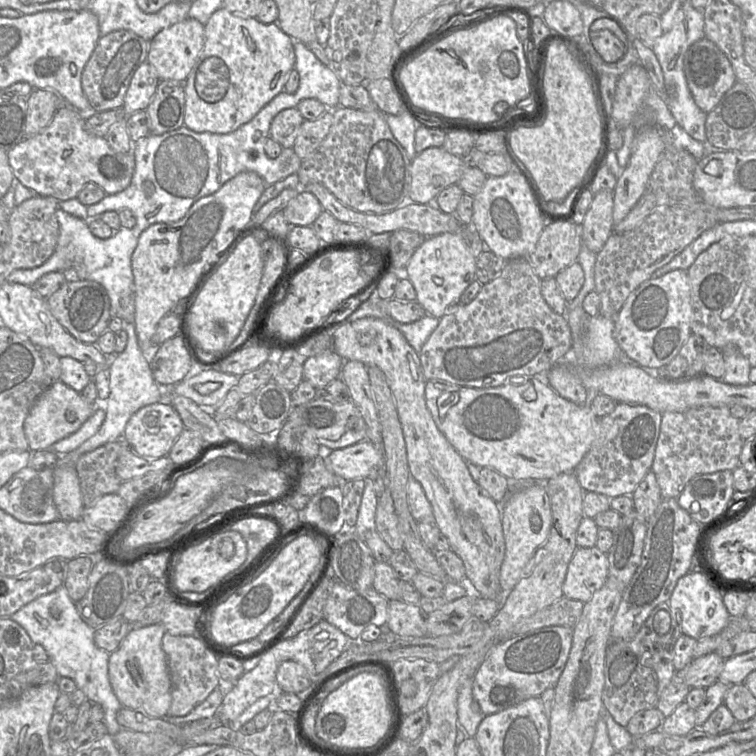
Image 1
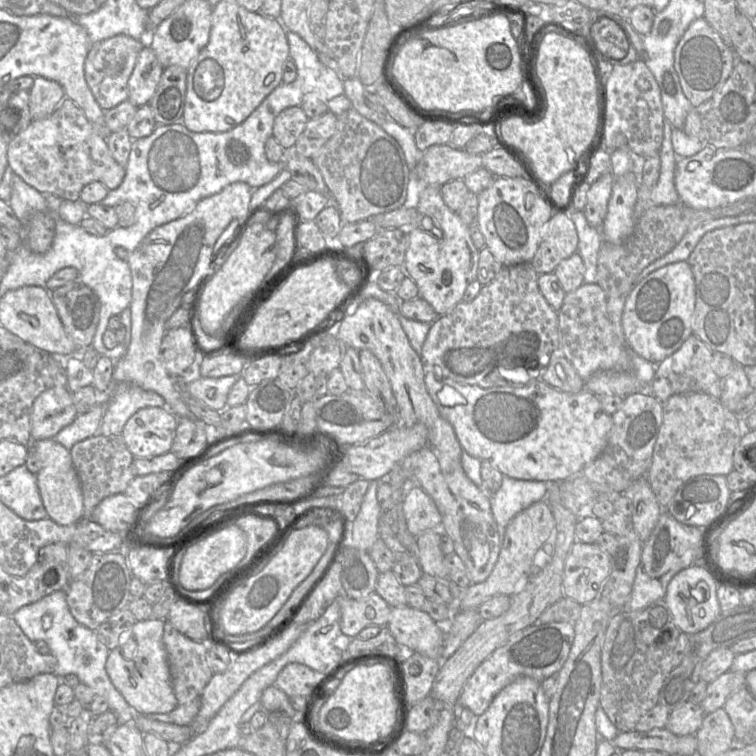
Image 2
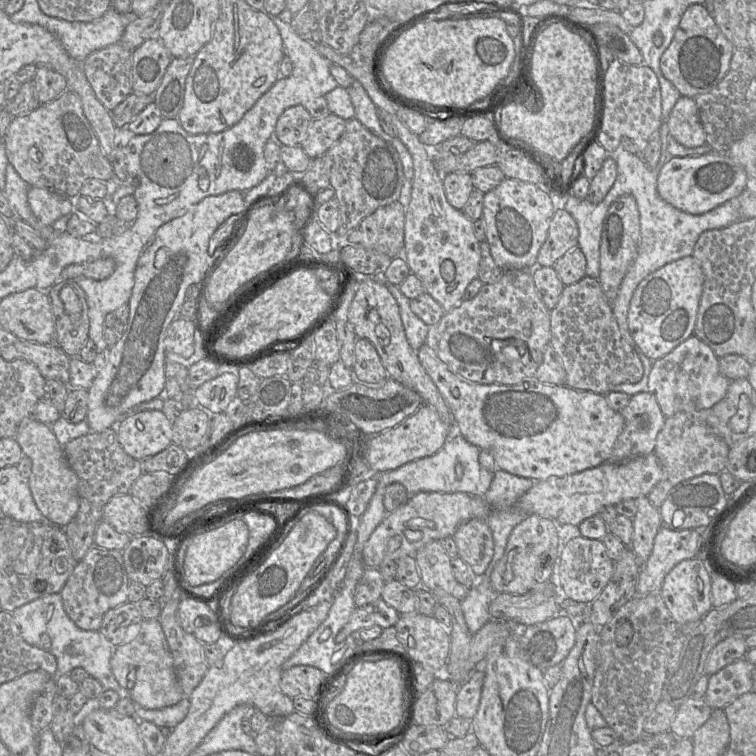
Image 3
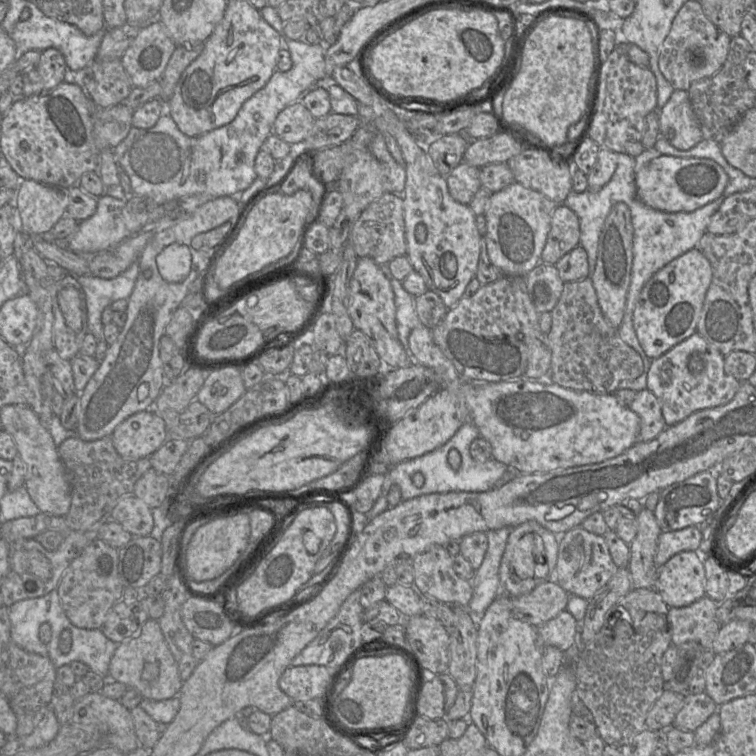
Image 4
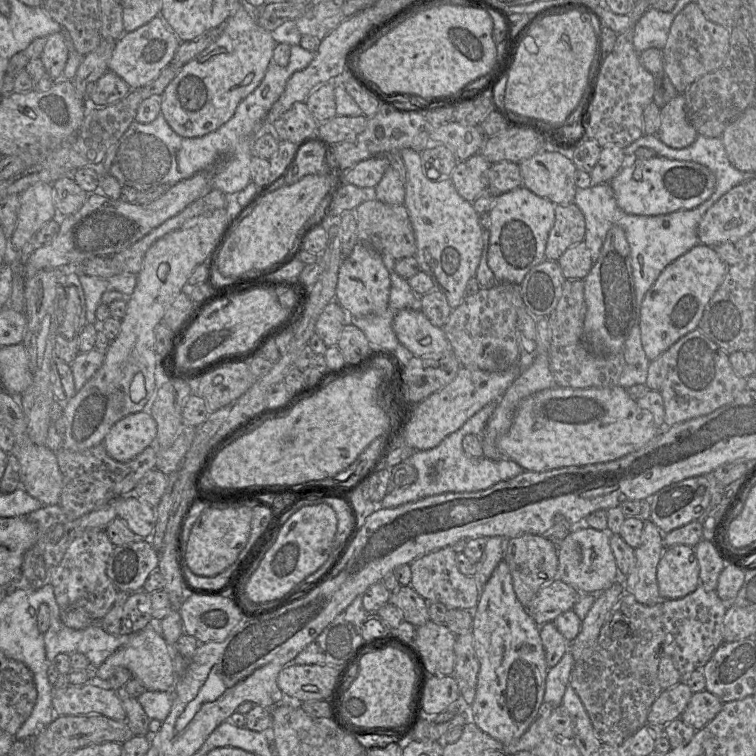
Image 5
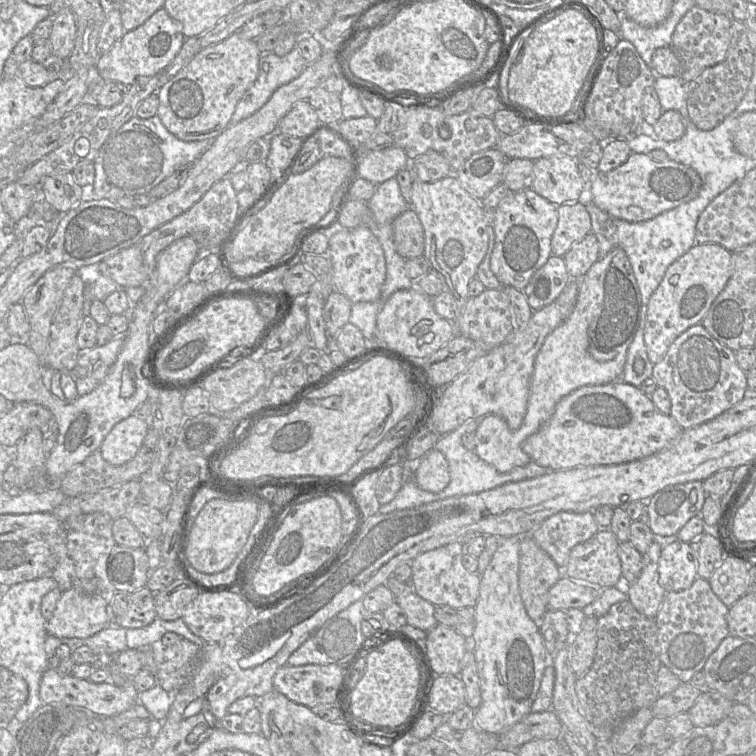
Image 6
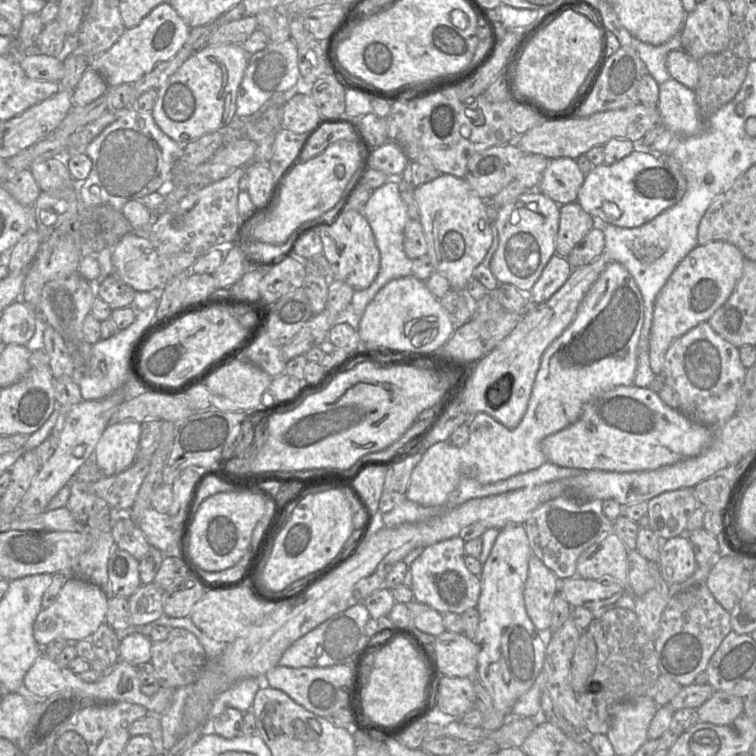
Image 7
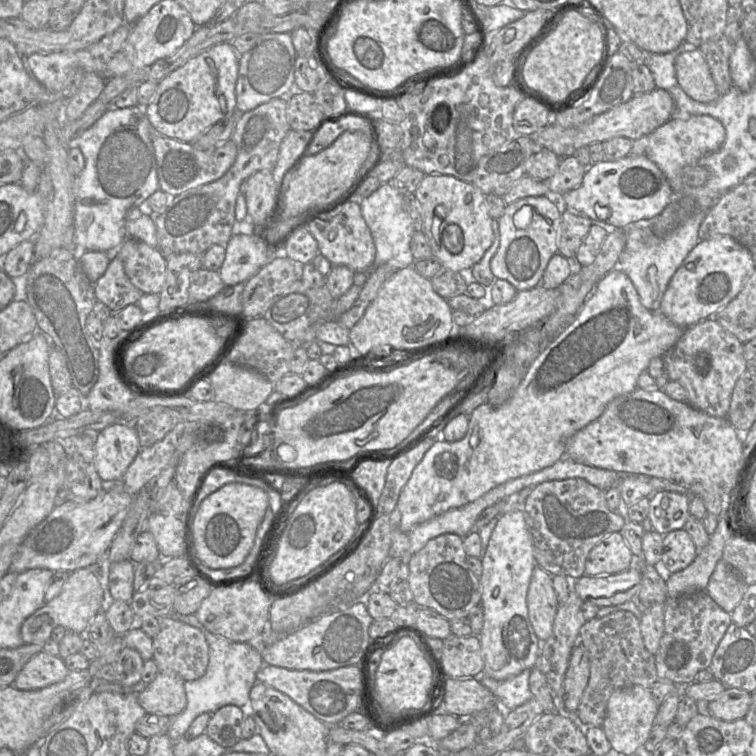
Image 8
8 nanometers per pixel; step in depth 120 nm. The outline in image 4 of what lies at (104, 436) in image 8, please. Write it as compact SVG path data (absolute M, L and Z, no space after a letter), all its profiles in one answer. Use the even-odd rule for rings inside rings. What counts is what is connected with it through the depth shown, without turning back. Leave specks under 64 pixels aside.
M139 411L116 426L112 442L126 460L150 457L167 439L164 420L152 411Z

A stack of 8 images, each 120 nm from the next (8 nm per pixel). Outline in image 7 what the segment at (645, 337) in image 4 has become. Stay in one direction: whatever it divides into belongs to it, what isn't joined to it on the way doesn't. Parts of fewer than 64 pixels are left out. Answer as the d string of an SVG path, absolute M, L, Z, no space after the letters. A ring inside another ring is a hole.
M717 240L697 245L677 265L654 304L649 361L655 375L661 374L665 355L671 344L698 324L707 322L730 297L742 276L744 260L738 247Z

